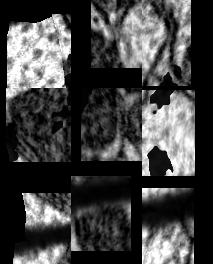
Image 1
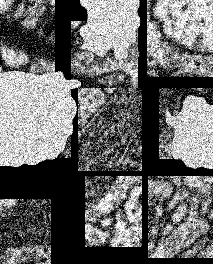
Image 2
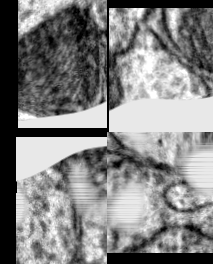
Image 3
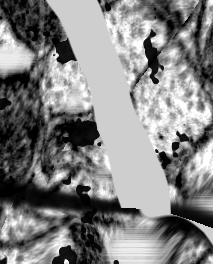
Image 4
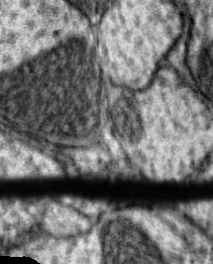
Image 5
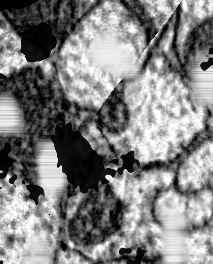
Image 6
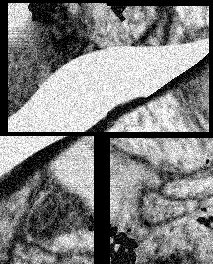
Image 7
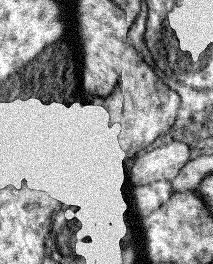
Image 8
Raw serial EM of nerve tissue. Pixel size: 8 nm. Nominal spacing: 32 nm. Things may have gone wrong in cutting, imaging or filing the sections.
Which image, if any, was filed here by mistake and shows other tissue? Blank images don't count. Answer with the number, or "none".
2

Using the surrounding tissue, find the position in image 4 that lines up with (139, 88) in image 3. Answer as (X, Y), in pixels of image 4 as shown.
(153, 101)

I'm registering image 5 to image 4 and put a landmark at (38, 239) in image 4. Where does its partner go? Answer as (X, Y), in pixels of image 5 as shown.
(82, 235)

